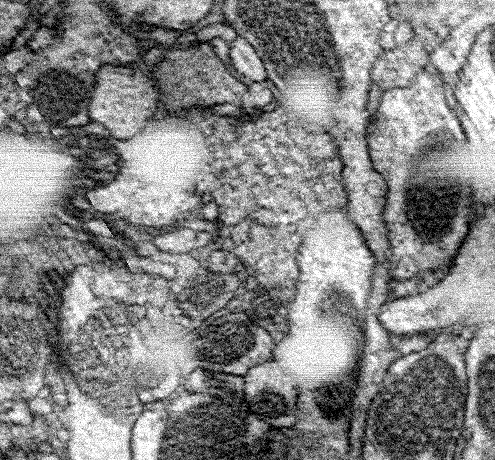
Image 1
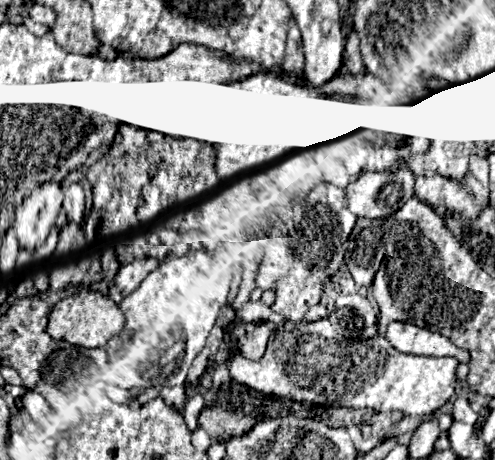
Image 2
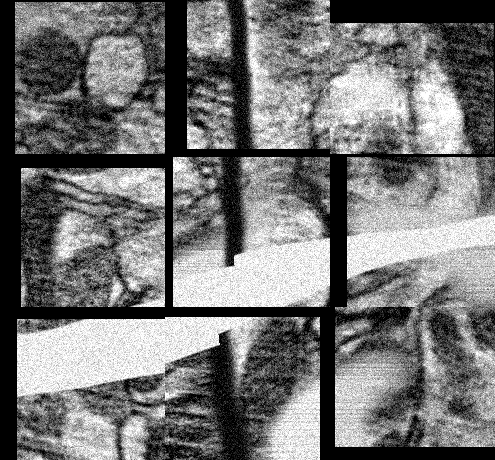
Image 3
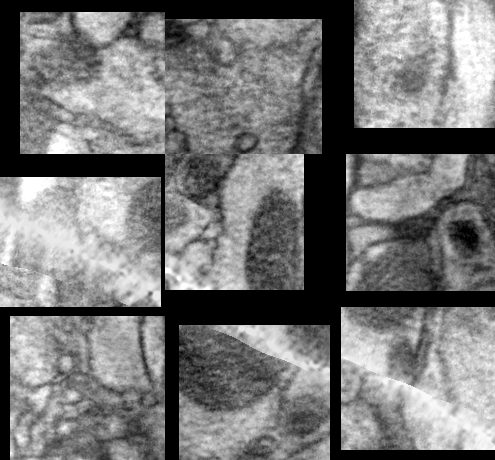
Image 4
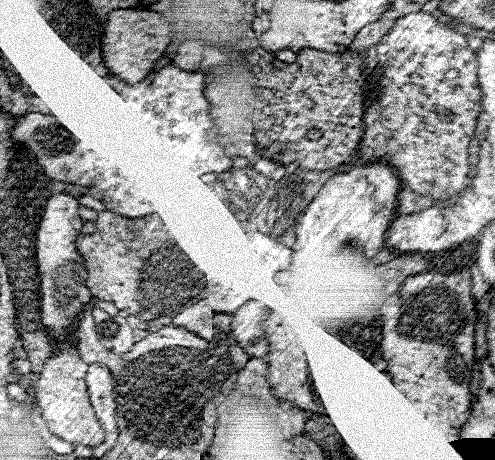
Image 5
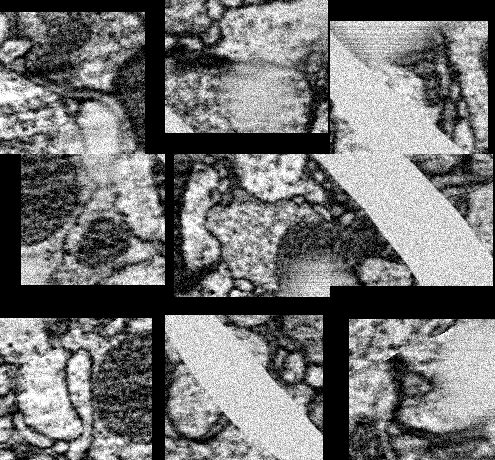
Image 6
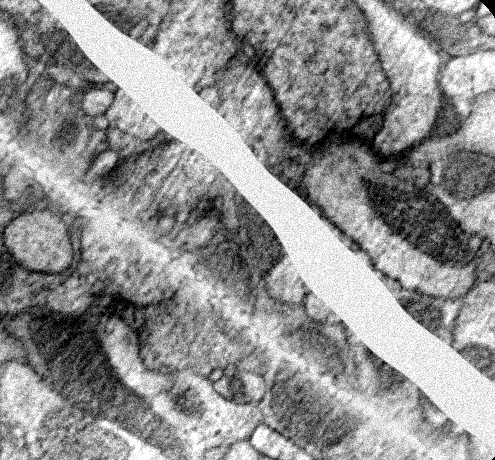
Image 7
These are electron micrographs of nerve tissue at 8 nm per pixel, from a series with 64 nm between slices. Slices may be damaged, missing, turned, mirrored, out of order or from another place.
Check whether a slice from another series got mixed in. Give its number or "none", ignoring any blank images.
none

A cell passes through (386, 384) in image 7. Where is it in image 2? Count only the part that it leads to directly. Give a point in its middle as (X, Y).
(468, 196)

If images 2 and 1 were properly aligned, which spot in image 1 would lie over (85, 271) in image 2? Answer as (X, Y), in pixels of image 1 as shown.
(171, 94)

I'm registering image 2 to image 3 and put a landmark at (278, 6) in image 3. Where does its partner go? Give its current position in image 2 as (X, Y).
(51, 131)

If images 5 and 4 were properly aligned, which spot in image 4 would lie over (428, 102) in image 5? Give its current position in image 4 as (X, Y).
(397, 67)

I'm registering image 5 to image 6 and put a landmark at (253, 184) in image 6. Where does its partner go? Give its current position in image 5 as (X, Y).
(119, 203)

